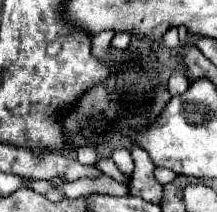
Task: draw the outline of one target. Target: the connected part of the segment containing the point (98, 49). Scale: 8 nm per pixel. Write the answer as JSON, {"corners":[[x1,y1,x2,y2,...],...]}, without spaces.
{"corners":[[104,30,104,32,100,32,100,34,96,34,94,38,92,38,92,54,96,56,96,58,100,58,100,60,108,60,108,46,110,46,110,40,114,38,114,34,112,34,112,30]]}

